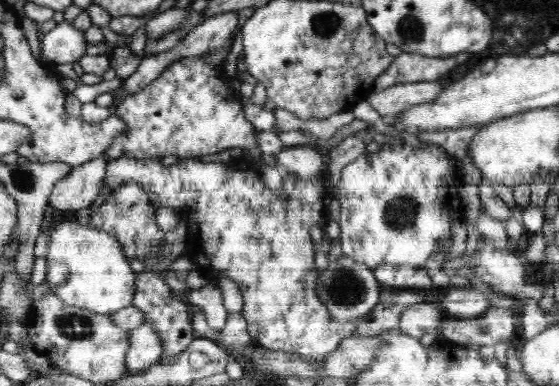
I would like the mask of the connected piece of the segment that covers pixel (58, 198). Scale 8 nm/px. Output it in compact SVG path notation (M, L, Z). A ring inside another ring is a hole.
M105 153L96 159L72 166L68 175L60 178L50 193L49 204L58 210L88 208L99 194L100 185L107 168Z

